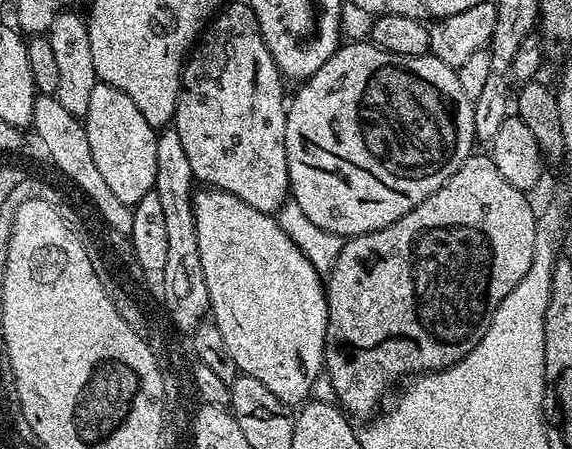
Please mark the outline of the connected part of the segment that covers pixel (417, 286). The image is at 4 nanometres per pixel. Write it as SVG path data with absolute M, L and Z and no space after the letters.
M472 153L471 157L466 158L461 164L461 168L457 168L457 172L453 172L453 176L449 176L449 180L445 180L445 184L441 184L441 188L437 188L437 192L433 192L433 196L421 200L421 204L417 204L417 208L405 212L405 216L401 216L401 220L397 220L377 232L358 234L355 238L346 239L333 264L331 273L326 275L327 343L323 349L323 365L325 377L331 381L331 387L335 393L334 401L348 415L356 414L357 417L364 418L364 420L370 419L380 409L379 401L382 400L387 385L394 380L395 374L403 374L406 370L415 370L414 372L444 370L445 367L464 358L469 352L473 352L473 348L477 348L481 336L485 336L501 300L505 300L505 296L509 296L509 292L513 292L513 288L517 288L517 284L521 284L525 272L529 272L529 264L533 264L537 210L531 207L531 202L527 199L530 197L524 191L509 184L509 180L505 180L505 176L501 176L501 172L497 172L497 164L490 156L486 153L479 153Z

